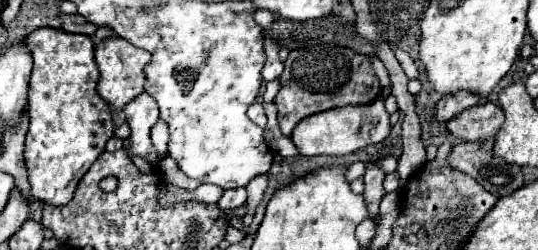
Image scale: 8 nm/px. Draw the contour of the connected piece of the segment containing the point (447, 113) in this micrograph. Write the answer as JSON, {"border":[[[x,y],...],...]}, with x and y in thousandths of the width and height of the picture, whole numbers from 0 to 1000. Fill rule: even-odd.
{"border":[[[851,364],[848,380],[829,380],[814,404],[810,420],[810,484],[833,484],[844,476],[844,460],[851,460],[855,444],[862,444],[866,428],[888,420],[896,396],[896,380],[888,372],[874,372],[874,364]]]}

